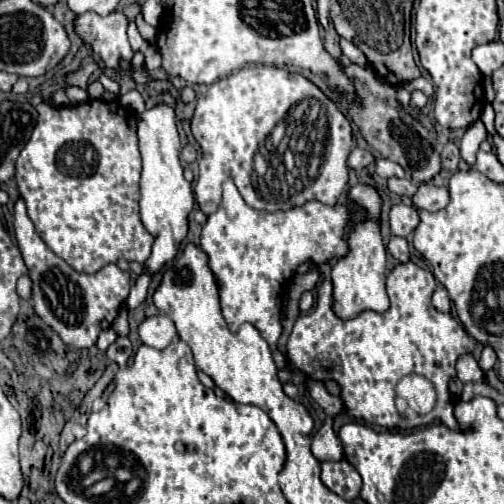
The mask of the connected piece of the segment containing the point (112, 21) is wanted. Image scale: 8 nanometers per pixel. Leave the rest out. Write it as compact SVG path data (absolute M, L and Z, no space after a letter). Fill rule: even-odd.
M113 11L107 17L83 13L75 19L75 33L97 53L107 69L115 69L121 61L133 57L127 41L127 17L123 11Z

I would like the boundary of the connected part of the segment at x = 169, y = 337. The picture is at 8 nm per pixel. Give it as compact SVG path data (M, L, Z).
M159 313L159 315L147 317L139 325L139 337L149 347L165 349L173 341L173 337L177 337L177 331L175 331L173 321L167 315Z

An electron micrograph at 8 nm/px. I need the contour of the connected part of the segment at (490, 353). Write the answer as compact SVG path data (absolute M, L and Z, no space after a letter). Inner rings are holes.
M485 345L485 347L483 347L483 353L481 353L481 359L479 359L481 369L483 369L483 371L493 369L495 361L497 361L497 353L495 353L495 351L493 351L489 345Z

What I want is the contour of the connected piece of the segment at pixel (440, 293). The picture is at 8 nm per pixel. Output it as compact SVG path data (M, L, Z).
M437 285L437 289L435 289L435 293L433 293L433 305L437 307L437 309L441 309L441 311L451 311L451 299L449 299L449 293L447 293L447 289L443 287L443 285Z

